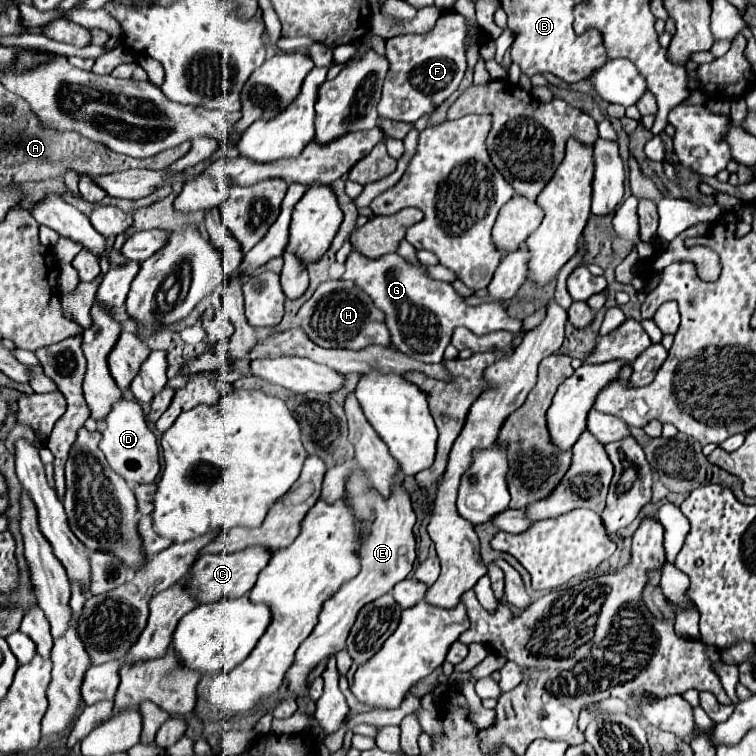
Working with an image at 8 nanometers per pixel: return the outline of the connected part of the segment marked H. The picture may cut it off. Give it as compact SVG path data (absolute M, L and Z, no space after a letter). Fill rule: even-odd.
M344 279L320 283L314 295L300 307L298 317L302 319L304 333L326 349L362 349L366 345L390 343L382 311L372 305L372 299L360 287Z

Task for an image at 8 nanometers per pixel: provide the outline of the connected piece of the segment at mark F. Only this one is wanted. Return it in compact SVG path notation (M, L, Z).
M454 11L440 15L432 31L422 35L398 35L386 41L386 59L390 63L382 99L380 117L414 123L441 105L460 85L466 71L466 21Z

